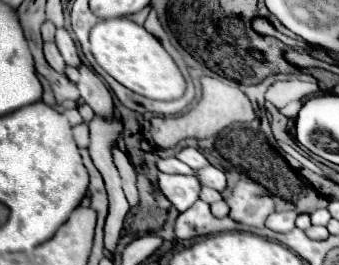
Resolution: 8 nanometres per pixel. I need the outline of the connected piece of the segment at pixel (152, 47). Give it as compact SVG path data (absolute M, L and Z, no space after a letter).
M117 17L99 21L89 33L89 43L95 61L127 89L159 101L171 101L183 95L185 81L173 59L151 33L147 33L141 25L133 23L131 19Z

